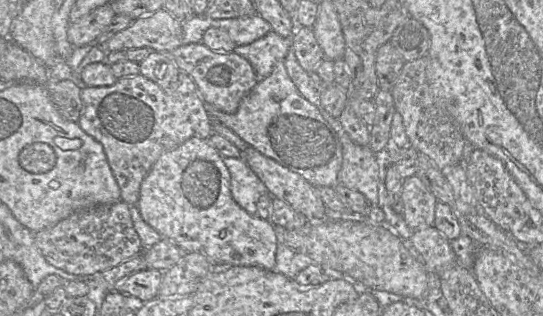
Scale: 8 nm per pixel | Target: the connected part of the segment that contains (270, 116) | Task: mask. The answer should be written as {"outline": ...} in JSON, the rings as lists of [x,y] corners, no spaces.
{"outline":[[[283,62],[272,73],[258,80],[239,108],[231,114],[208,108],[213,121],[219,121],[235,132],[248,146],[285,168],[301,175],[311,185],[335,187],[342,166],[342,144],[319,109],[306,100],[290,79]]]}

